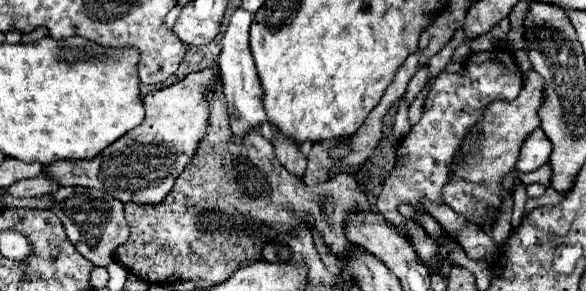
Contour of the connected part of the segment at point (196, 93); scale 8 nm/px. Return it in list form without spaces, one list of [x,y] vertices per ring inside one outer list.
[[[217,70],[191,72],[183,80],[147,92],[143,100],[145,118],[143,122],[109,144],[99,156],[91,160],[57,160],[43,168],[43,174],[55,180],[59,186],[85,186],[97,188],[115,196],[121,202],[147,202],[157,204],[173,188],[175,178],[185,170],[185,166],[195,156],[199,140],[207,134],[209,106],[205,102],[203,90],[213,84]]]

